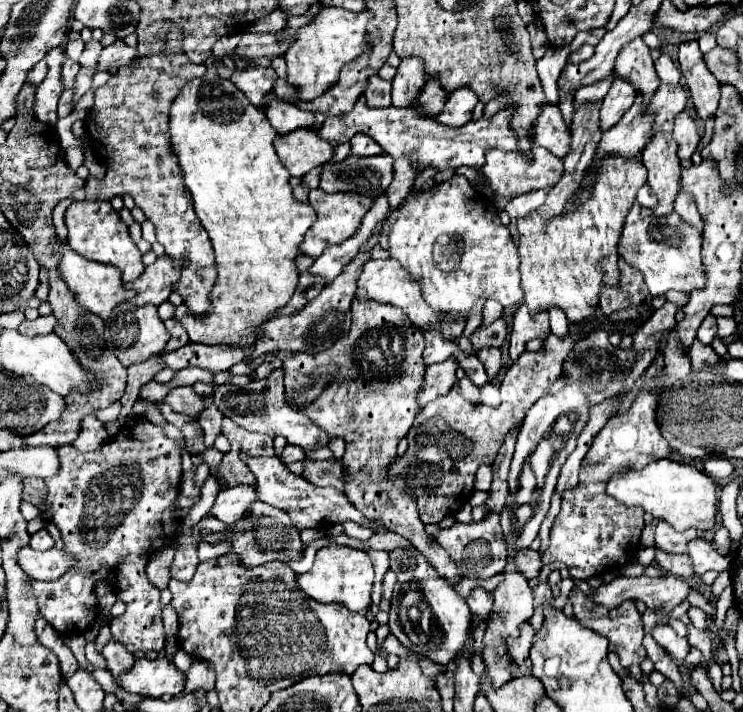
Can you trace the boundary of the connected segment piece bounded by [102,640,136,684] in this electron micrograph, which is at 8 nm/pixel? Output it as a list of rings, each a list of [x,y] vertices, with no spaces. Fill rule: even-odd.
[[[114,640],[108,642],[102,656],[106,658],[106,668],[110,670],[116,684],[118,684],[118,674],[124,674],[126,670],[130,670],[130,666],[134,666],[134,662],[136,662],[134,656],[128,654],[124,646],[116,646]]]

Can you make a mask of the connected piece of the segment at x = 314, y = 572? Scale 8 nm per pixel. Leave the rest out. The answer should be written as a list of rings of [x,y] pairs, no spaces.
[[[330,544],[316,552],[316,560],[312,570],[298,574],[298,586],[314,600],[322,604],[340,602],[352,612],[362,612],[370,606],[370,592],[374,582],[374,566],[366,552],[350,548],[350,546],[338,546]]]

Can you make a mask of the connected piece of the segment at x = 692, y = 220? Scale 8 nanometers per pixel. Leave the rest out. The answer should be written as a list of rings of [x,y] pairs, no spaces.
[[[684,190],[678,194],[676,202],[674,202],[674,210],[682,216],[684,222],[696,226],[698,230],[702,230],[702,218],[698,214],[698,208],[696,208],[696,202],[694,202],[694,196],[692,194],[686,194]]]

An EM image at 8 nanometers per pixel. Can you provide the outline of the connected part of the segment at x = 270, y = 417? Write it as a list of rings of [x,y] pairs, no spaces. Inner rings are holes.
[[[274,370],[268,378],[268,400],[264,398],[262,392],[246,394],[236,386],[222,384],[214,390],[214,404],[234,424],[248,428],[250,432],[262,432],[262,434],[270,434],[270,436],[284,436],[288,440],[288,444],[300,446],[304,452],[322,448],[330,440],[330,436],[322,428],[314,426],[312,422],[308,422],[306,416],[302,416],[294,408],[290,408],[290,404],[284,398],[284,374],[282,374],[282,370]]]

